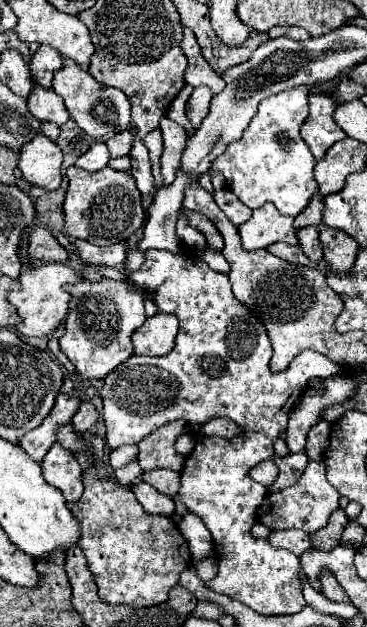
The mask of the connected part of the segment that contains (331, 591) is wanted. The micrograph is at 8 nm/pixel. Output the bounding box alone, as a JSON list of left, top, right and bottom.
[322,572,350,602]

